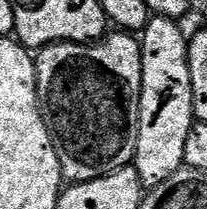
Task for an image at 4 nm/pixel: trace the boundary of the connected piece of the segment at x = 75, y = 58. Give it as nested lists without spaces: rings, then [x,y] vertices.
[[[109,33],[95,43],[51,43],[48,47],[39,48],[36,61],[36,96],[40,102],[40,112],[44,118],[46,129],[52,138],[54,149],[58,153],[60,168],[69,184],[94,181],[98,177],[106,177],[110,173],[120,171],[135,160],[138,149],[138,121],[140,120],[140,98],[142,97],[142,53],[141,40],[132,33]]]

